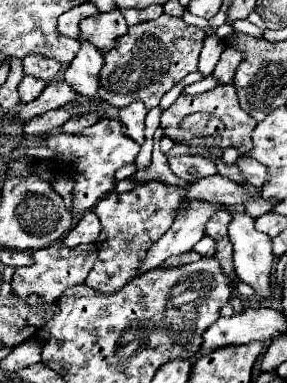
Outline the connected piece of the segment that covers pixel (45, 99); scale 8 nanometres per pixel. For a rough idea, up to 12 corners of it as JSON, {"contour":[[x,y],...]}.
{"contour":[[65,82],[49,84],[41,96],[21,106],[17,120],[27,120],[67,106],[75,90]]}

